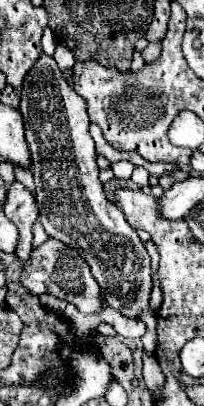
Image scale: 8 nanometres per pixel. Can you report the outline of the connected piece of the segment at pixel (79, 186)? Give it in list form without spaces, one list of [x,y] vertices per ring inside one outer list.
[[[41,55],[35,67],[27,73],[21,91],[21,115],[25,119],[25,137],[31,149],[33,163],[33,179],[35,179],[35,199],[39,205],[39,221],[45,227],[47,235],[59,239],[67,247],[75,249],[91,267],[93,277],[101,285],[103,297],[109,307],[119,313],[135,319],[139,311],[149,309],[151,295],[151,257],[135,233],[133,227],[125,221],[123,211],[115,203],[109,203],[103,191],[103,183],[99,181],[99,167],[95,163],[95,143],[89,135],[89,117],[87,105],[75,91],[67,85],[59,67],[55,67],[55,59]]]

